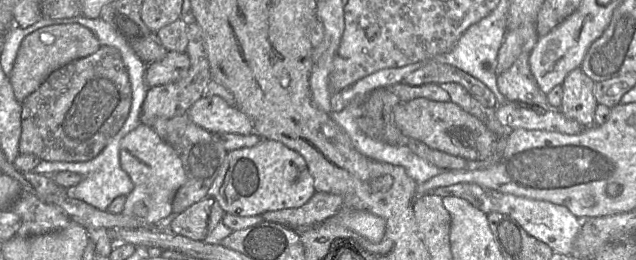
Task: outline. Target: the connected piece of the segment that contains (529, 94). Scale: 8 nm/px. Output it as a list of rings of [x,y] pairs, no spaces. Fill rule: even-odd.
[[[521,54],[508,70],[497,75],[497,87],[506,97],[506,102],[538,108],[549,107],[547,94],[540,90],[531,73],[529,54]]]

